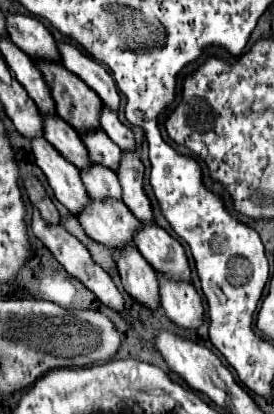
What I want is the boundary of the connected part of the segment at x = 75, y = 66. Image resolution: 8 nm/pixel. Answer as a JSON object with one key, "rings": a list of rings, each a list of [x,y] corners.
{"rings":[[[59,43],[57,47],[63,59],[63,65],[71,73],[75,73],[81,81],[85,81],[101,97],[101,101],[105,105],[111,105],[111,109],[115,109],[117,113],[119,111],[119,91],[117,91],[115,79],[95,59],[87,57],[77,47],[69,43]]]}

